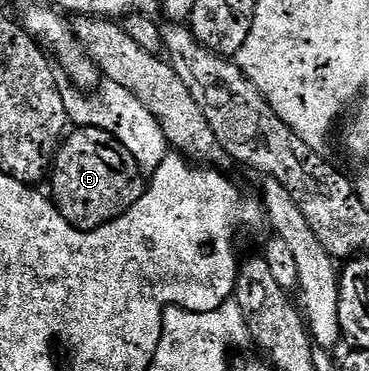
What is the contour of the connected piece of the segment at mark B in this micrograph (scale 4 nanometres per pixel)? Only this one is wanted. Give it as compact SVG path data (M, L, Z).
M78 126L59 144L49 171L50 183L49 195L61 217L86 232L124 215L141 201L149 186L143 168L117 137L99 128Z

